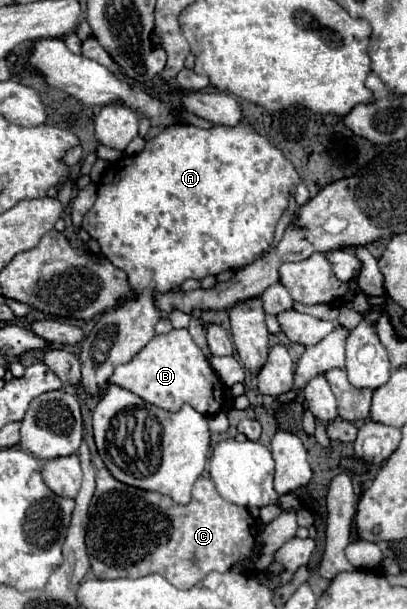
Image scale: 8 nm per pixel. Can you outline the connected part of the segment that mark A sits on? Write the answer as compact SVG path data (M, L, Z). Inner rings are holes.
M239 122L237 126L211 126L211 128L197 128L191 124L173 124L167 130L163 130L159 136L151 138L145 146L145 150L141 154L135 156L123 156L119 160L115 160L119 164L111 164L105 172L103 172L103 180L97 184L97 200L93 204L93 208L85 214L83 218L83 230L97 240L97 244L101 246L101 252L105 254L105 258L109 258L109 262L117 268L121 268L127 278L131 288L137 292L135 300L127 300L123 306L115 308L115 310L107 310L99 322L93 326L93 330L87 334L87 338L81 342L81 350L79 350L79 362L81 362L81 372L83 372L83 388L89 396L97 396L99 392L103 392L109 386L109 378L115 370L115 366L119 364L127 364L153 336L155 336L155 324L161 320L161 312L157 312L155 304L153 304L153 294L155 292L169 292L175 284L183 284L189 278L197 278L203 280L205 276L217 276L225 270L233 270L233 268L243 268L247 264L251 264L255 258L259 258L263 252L267 252L267 248L273 242L273 232L275 232L275 224L279 222L281 214L287 210L289 206L289 196L295 194L295 186L301 184L301 178L295 170L295 166L291 164L291 160L287 160L283 156L283 152L279 148L275 148L265 136L261 136L251 124L247 122Z

